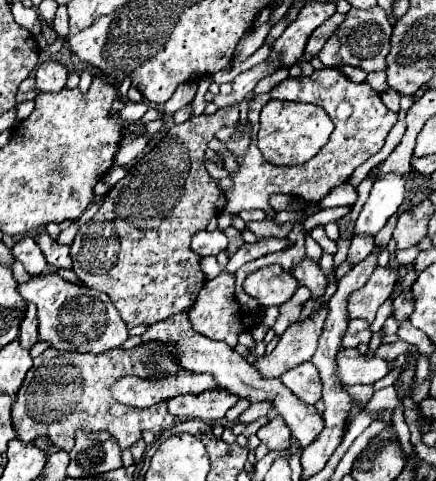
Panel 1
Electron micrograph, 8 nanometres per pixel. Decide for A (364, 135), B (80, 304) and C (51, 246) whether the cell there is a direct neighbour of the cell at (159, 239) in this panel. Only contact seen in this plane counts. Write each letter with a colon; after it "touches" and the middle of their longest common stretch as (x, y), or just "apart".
A: touches (224, 201)
B: touches (109, 300)
C: touches (70, 257)

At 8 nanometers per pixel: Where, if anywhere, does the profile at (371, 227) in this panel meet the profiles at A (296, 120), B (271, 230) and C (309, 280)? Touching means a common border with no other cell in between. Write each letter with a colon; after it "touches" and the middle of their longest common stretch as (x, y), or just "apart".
A: apart
B: apart
C: apart

